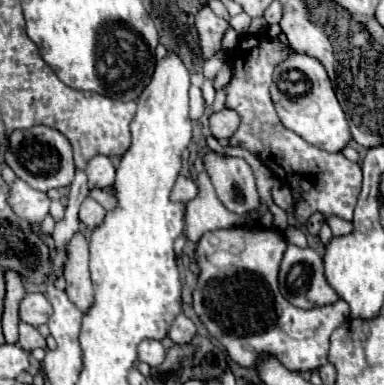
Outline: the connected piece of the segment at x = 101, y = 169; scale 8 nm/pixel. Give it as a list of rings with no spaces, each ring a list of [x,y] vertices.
[[[94,156],[88,166],[88,188],[110,188],[114,184],[114,166],[108,156]]]

